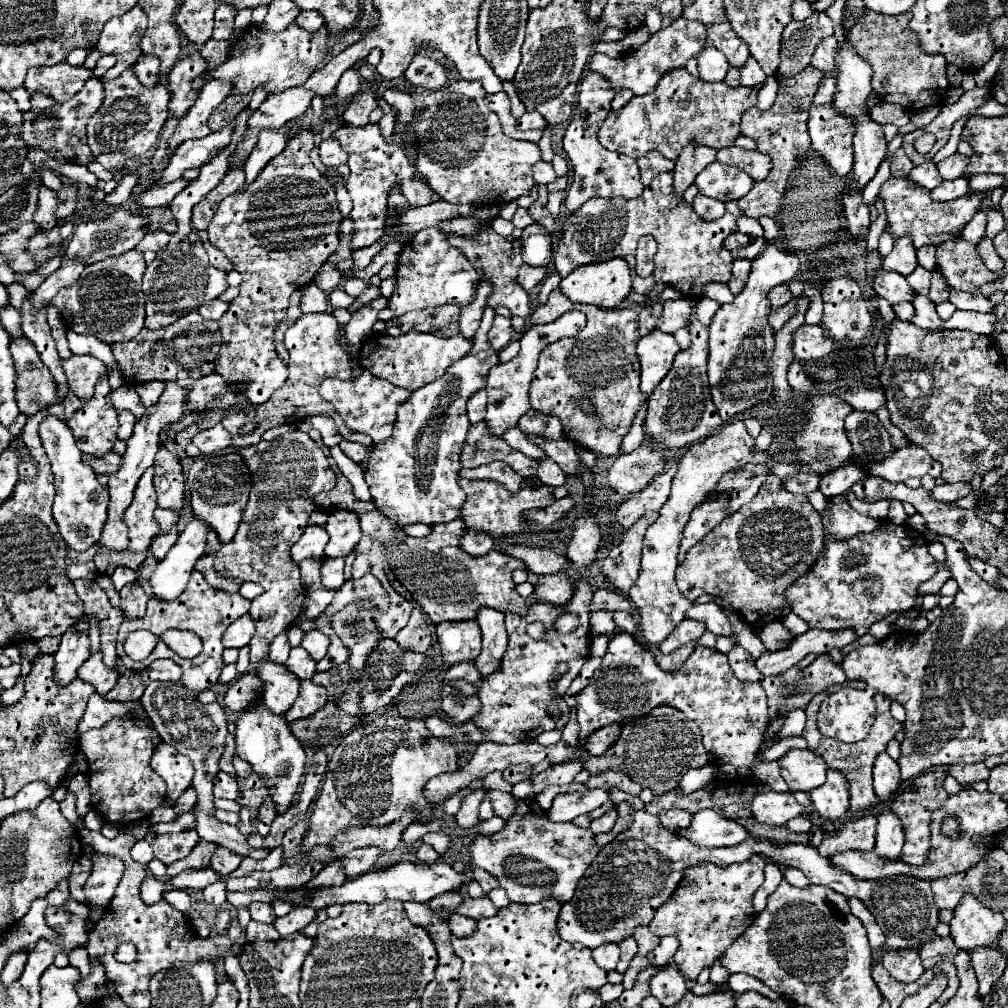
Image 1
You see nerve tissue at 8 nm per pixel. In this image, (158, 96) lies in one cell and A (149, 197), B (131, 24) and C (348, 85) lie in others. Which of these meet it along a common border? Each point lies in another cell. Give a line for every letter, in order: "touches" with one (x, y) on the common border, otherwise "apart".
A: apart
B: touches (117, 75)
C: apart

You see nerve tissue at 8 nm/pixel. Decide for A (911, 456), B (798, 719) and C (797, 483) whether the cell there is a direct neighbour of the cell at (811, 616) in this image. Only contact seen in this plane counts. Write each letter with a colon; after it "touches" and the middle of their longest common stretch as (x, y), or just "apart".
A: apart
B: apart
C: apart

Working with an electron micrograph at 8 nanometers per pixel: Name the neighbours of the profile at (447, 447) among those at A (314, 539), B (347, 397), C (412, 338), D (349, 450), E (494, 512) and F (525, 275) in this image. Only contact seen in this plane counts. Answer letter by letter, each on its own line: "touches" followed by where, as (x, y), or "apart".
A: apart
B: touches (394, 421)
C: touches (446, 370)
D: touches (367, 457)
E: touches (464, 493)
F: apart

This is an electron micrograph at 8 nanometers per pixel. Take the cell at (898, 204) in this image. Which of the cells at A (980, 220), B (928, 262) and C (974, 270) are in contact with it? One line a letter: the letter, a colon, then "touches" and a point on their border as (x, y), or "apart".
A: touches (968, 222)
B: touches (925, 245)
C: touches (948, 240)

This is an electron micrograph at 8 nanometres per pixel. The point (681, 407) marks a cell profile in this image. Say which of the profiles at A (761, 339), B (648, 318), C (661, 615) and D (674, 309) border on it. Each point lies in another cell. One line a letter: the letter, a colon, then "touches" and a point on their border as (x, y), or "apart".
A: touches (708, 380)
B: apart
C: touches (704, 438)
D: touches (690, 314)

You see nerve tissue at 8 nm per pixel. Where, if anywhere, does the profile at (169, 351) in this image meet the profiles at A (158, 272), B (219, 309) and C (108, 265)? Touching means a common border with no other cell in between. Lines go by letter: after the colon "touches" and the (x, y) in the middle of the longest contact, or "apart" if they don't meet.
A: touches (171, 323)
B: touches (204, 318)
C: touches (129, 339)

